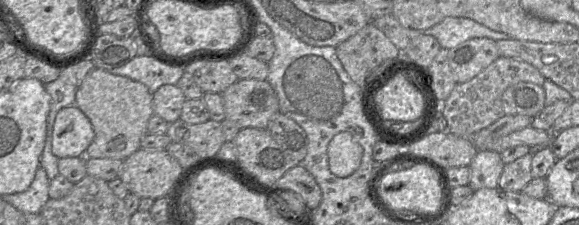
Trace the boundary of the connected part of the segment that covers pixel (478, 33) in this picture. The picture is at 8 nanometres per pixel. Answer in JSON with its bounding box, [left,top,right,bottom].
[427,17,510,49]

